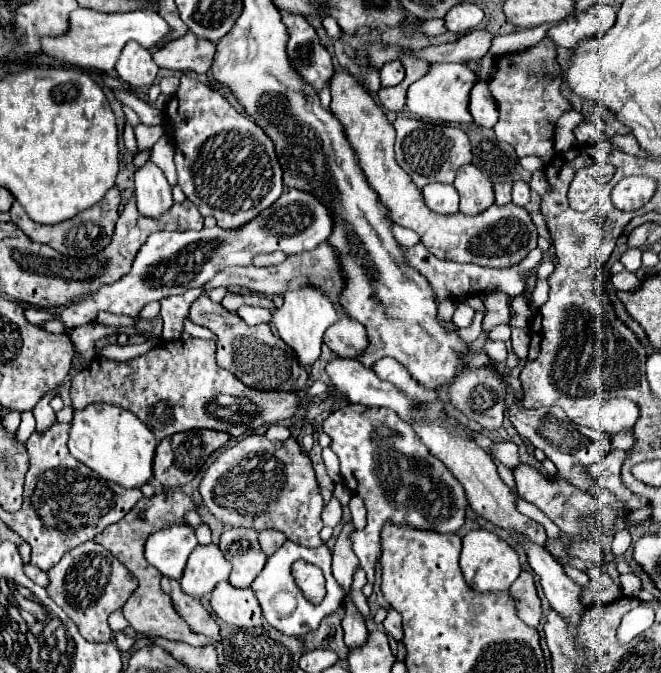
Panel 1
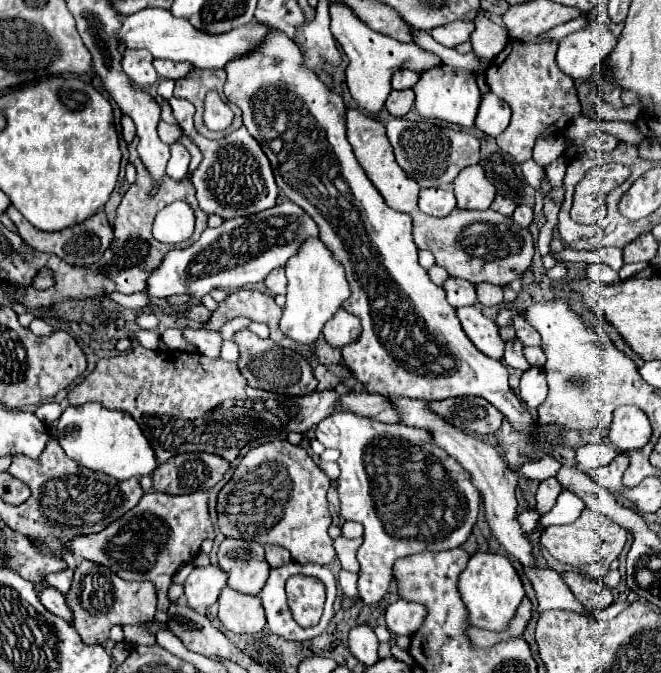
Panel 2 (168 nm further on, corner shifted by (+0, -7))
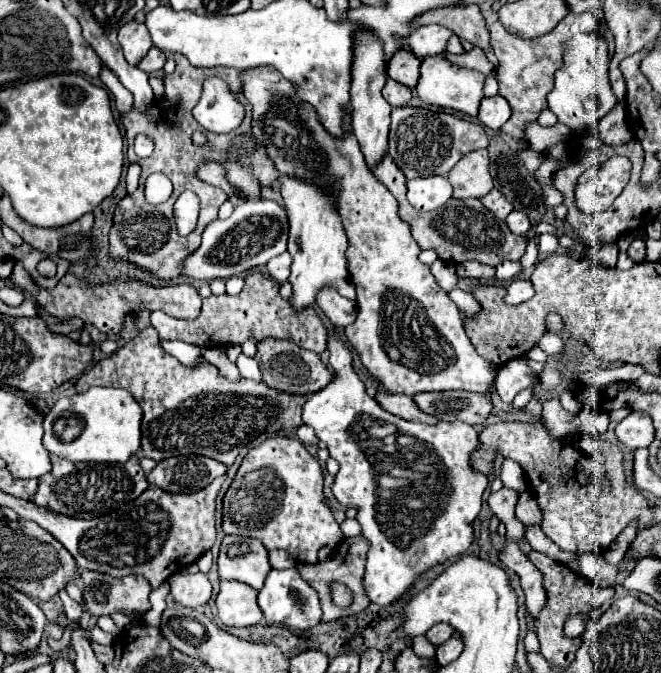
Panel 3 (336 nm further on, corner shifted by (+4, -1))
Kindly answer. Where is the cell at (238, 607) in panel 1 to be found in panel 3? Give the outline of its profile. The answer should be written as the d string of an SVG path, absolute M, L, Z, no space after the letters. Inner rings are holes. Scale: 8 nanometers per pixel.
M223 580L217 594L217 612L225 626L253 626L263 618L261 608L257 606L257 590L249 584Z

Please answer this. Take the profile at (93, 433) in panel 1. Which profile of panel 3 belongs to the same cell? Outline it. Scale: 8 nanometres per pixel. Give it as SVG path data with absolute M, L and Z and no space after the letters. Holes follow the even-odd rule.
M89 388L87 392L59 398L45 416L43 446L71 462L127 462L131 454L141 450L141 418L143 410L137 400L121 388ZM59 430L83 430L75 440L63 442Z

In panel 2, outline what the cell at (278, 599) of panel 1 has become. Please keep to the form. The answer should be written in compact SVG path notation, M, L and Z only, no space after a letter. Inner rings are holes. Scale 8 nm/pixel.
M289 562L289 564L283 564L283 566L279 566L279 568L271 568L269 580L267 580L267 584L263 586L259 598L261 598L263 608L265 608L267 626L269 626L269 630L271 630L273 634L277 634L277 636L281 636L281 638L285 638L285 640L303 642L303 640L311 640L311 638L319 636L319 634L327 628L327 624L329 624L331 616L333 616L333 602L335 602L335 598L337 598L337 582L335 582L333 572L331 572L327 566L315 564L315 562L309 562L309 564ZM291 574L309 574L309 576L317 576L317 578L321 578L321 582L325 584L325 590L327 590L327 602L325 602L325 612L323 612L323 616L321 616L321 622L319 622L317 626L303 628L303 626L299 626L299 624L295 622L295 618L293 618L293 614L291 614L291 608L289 608L289 604L287 604L287 596L285 596L285 580L287 580Z

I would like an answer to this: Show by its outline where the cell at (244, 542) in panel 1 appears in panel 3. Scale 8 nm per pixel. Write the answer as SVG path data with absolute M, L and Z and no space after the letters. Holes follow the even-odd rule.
M225 536L217 564L221 580L239 580L257 590L263 588L263 582L271 572L267 550L255 538Z

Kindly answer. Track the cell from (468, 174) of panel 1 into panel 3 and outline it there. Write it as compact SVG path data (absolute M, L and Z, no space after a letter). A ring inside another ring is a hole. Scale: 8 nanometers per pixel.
M473 150L457 162L449 172L449 182L453 186L453 198L483 198L493 188L493 178L489 174L489 152Z

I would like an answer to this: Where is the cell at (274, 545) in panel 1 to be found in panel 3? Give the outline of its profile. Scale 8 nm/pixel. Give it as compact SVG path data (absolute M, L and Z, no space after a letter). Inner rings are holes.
M273 550L273 552L269 552L269 560L271 560L271 566L273 568L293 568L293 566L297 566L297 562L289 556L289 554L285 554L283 550Z

